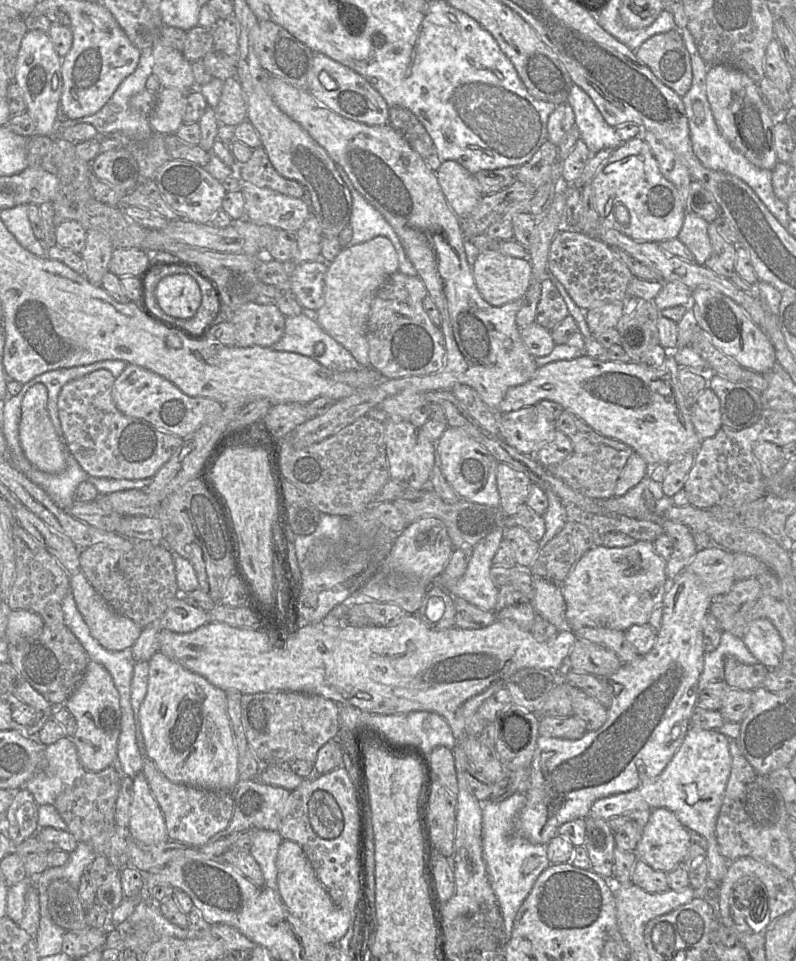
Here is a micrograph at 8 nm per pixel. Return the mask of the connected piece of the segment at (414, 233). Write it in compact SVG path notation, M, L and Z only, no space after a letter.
M275 75L269 76L267 88L280 110L297 122L326 150L335 164L343 168L355 189L392 226L400 238L408 258L414 265L418 277L425 284L428 296L434 301L440 312L440 329L444 336L446 349L443 368L433 374L385 379L375 386L335 401L326 413L307 420L289 435L293 448L302 449L323 441L360 417L367 416L369 411L378 407L385 399L400 393L451 391L456 385L465 384L474 388L488 407L499 410L507 390L528 382L538 369L535 357L525 346L516 323L516 315L523 304L523 298L502 306L492 306L483 299L477 289L472 268L465 253L464 243L467 238L462 229L462 220L448 205L435 173L427 167L421 156L390 124L370 126L340 116L326 105L319 103L307 90L297 88Z

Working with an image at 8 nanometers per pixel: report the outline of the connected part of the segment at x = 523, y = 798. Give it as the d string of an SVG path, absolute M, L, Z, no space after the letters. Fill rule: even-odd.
M515 793L509 797L500 797L483 803L483 858L492 890L502 913L506 940L510 936L520 906L538 876L551 864L547 856L547 845L534 844L522 834L515 832L517 817L527 801L527 793ZM533 856L541 857L542 862L535 869L523 874L524 865Z

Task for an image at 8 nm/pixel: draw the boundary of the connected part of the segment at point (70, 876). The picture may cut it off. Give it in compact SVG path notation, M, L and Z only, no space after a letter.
M78 842L75 850L69 853L68 861L63 866L49 866L38 878L37 885L48 886L53 880L62 879L78 890L82 875L88 871L95 857L89 845Z

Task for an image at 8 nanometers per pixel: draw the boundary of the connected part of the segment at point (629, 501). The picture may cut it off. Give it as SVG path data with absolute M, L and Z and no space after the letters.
M645 476L636 486L624 496L601 500L604 507L612 512L640 520L659 520L653 509L650 509L643 498L643 492L649 490L656 502L664 496L661 483Z

